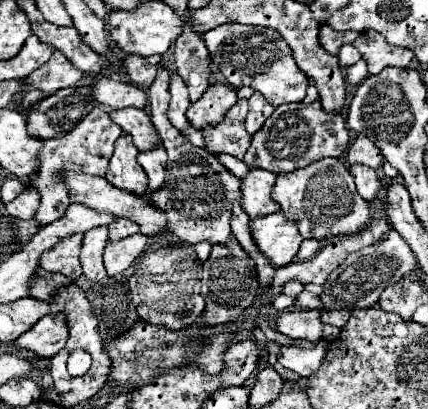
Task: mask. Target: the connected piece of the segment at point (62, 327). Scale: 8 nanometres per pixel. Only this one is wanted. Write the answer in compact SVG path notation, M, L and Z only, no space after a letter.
M46 314L26 334L16 340L16 346L36 352L38 358L56 356L68 340L64 314Z

